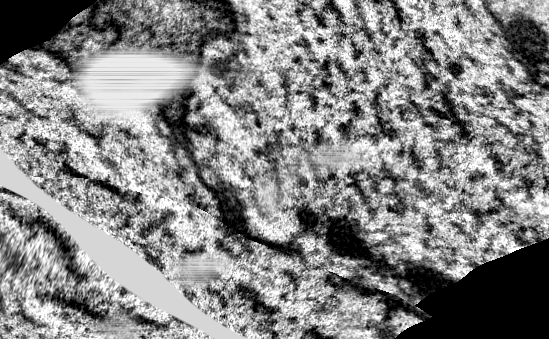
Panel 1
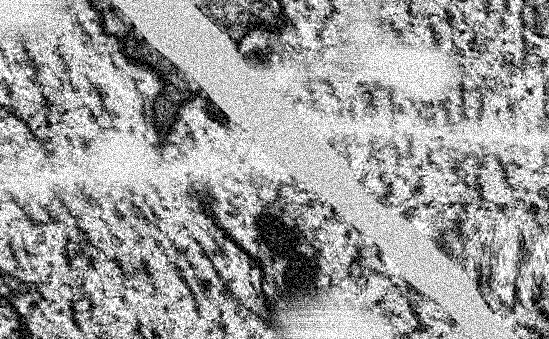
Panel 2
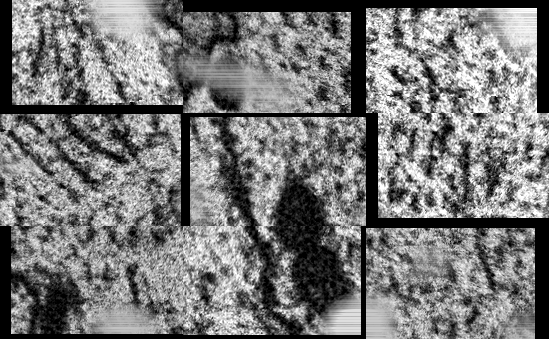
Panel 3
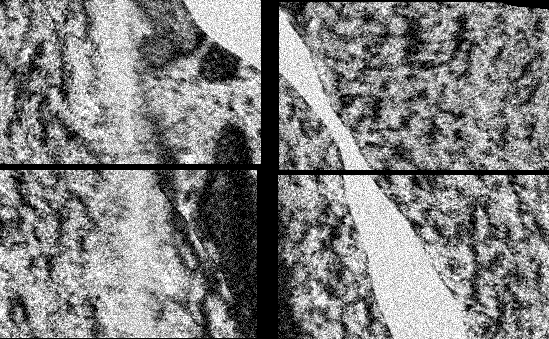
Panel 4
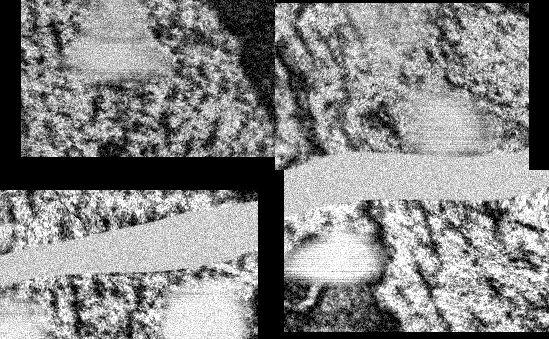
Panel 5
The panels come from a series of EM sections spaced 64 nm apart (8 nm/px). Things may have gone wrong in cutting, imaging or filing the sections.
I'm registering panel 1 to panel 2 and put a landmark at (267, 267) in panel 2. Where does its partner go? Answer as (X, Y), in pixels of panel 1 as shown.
(302, 245)

